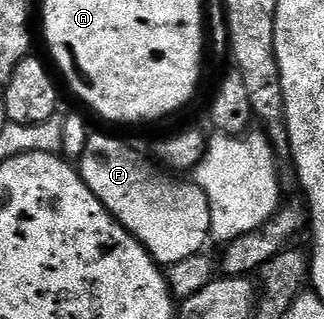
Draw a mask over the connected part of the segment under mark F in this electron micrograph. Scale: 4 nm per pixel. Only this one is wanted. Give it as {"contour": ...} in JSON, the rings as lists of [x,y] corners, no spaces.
{"contour":[[[94,132],[89,135],[76,166],[90,191],[147,250],[150,257],[159,264],[169,264],[199,253],[206,238],[208,242],[211,237],[210,205],[208,196],[204,196],[204,192],[193,181],[181,182],[178,179],[181,177],[171,176],[153,161],[150,162],[145,162],[120,139]]]}

